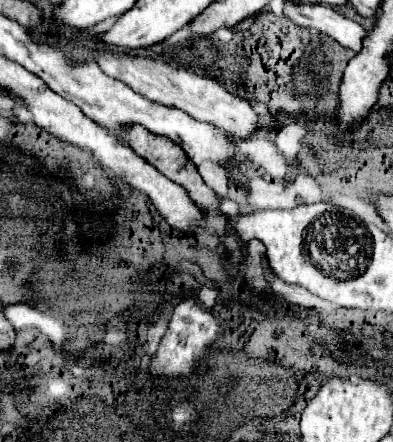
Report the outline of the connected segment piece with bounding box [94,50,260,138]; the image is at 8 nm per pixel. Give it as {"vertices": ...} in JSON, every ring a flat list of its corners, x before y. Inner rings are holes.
{"vertices":[[96,50,94,60,102,68,102,72,106,72,108,76,112,76,116,80,122,80,132,90,136,90,136,92,140,92,140,94,144,94,150,100,156,100,160,104,180,108,180,110,188,112,192,118,196,118,200,122,210,122,218,128,222,128,230,136,248,138,256,130,260,130,258,114,252,108,250,100,230,94,220,82,216,82,212,78,206,78,202,74,194,74,186,68,170,66,162,60,132,56,132,54,118,52,118,50]]}

